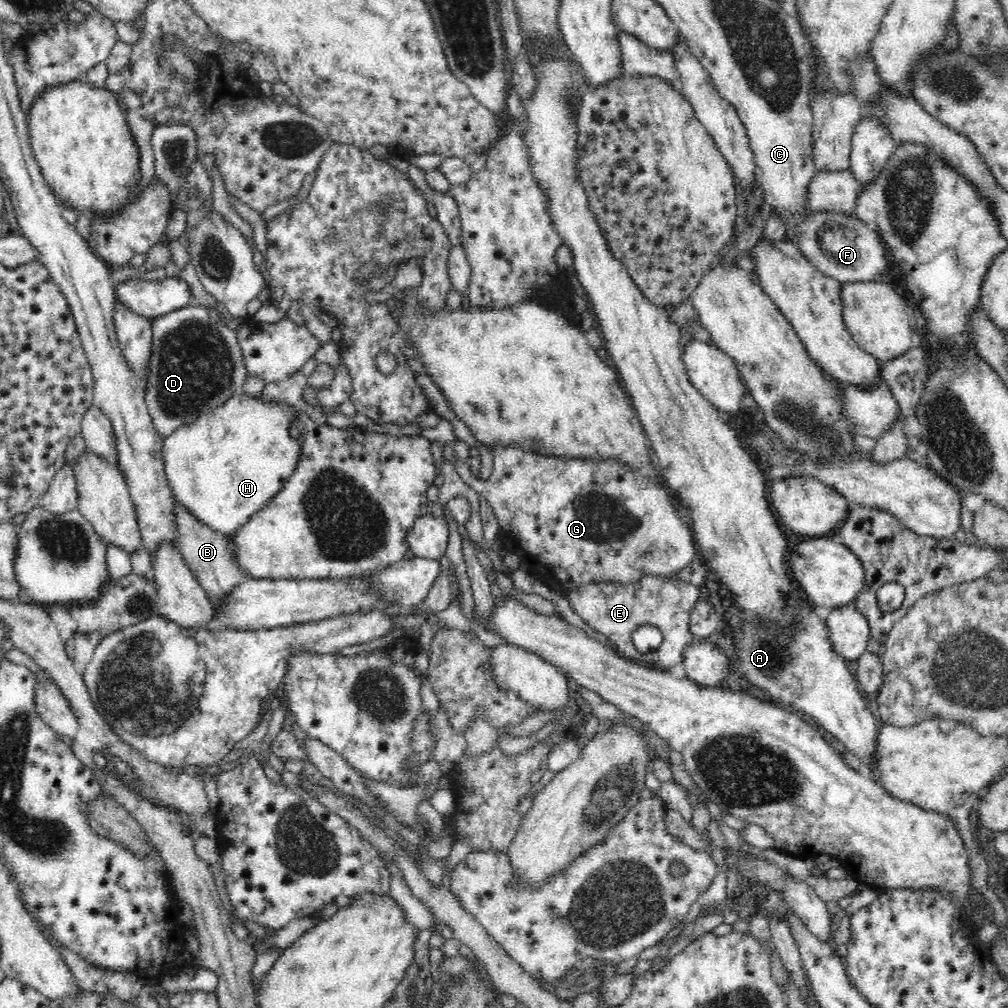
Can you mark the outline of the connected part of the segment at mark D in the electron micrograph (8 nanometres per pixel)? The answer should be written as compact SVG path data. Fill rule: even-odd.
M189 304L152 319L149 375L145 382L145 403L153 425L162 437L180 426L194 424L202 414L212 412L234 394L242 392L248 376L237 332L202 305Z

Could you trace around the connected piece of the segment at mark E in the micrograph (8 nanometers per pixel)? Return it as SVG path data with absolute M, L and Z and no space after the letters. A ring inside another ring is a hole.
M644 575L633 583L595 582L575 586L568 591L568 596L571 608L580 615L580 618L592 629L606 635L616 647L616 651L624 658L638 660L639 663L665 672L672 670L677 664L684 664L685 646L692 644L694 638L689 626L690 610L693 610L694 604L700 600L700 586L682 581L676 575ZM643 625L656 626L662 632L664 640L656 652L642 653L634 645L632 632Z

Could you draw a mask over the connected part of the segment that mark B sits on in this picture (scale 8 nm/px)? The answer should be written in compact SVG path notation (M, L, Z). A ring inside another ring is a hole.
M174 498L174 515L176 515L176 545L182 553L186 566L194 573L202 588L207 592L210 603L218 607L227 600L232 590L240 584L244 578L236 561L232 559L232 553L228 549L228 536L212 530L195 516L192 516Z

